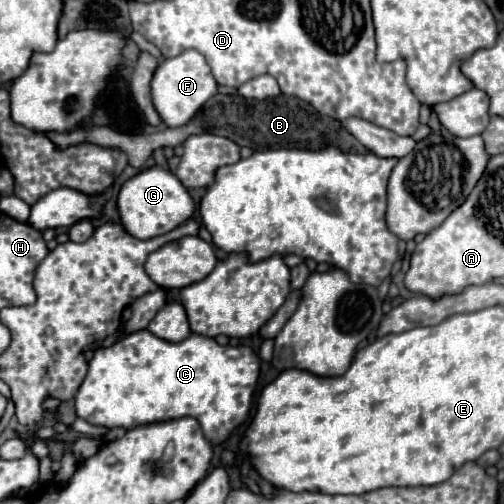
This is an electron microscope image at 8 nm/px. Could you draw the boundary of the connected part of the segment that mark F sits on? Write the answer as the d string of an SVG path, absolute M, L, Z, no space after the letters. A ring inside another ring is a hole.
M184 50L174 58L162 60L154 72L150 86L156 112L166 126L184 126L202 108L202 104L216 94L218 88L214 76L210 74L206 58L202 58L202 54L198 54L196 50Z

